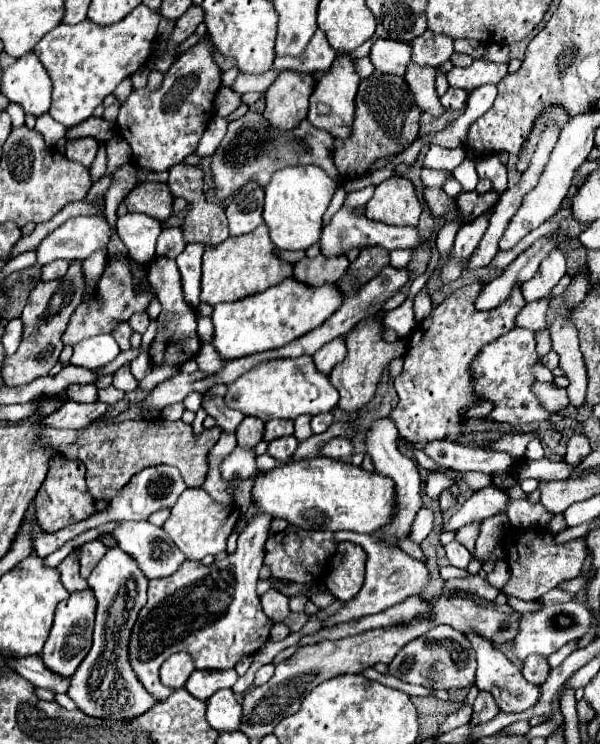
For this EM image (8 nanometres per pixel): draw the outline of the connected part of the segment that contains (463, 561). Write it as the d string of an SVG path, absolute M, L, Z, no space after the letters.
M452 541L452 543L446 545L446 555L448 555L450 565L454 565L454 567L462 567L462 569L466 569L468 563L472 561L470 551L468 551L464 545L460 545L458 541Z

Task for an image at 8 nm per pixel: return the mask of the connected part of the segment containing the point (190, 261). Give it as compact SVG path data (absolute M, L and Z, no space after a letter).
M190 243L184 247L184 251L176 257L180 275L182 275L182 287L184 287L184 295L186 301L192 307L198 307L200 303L200 261L202 261L202 253L204 253L204 245L200 243Z

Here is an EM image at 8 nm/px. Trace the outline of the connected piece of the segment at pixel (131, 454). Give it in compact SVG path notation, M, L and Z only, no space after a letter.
M156 417L148 421L140 419L122 423L92 423L80 431L44 427L36 445L58 447L58 451L70 459L80 459L86 465L86 485L90 495L94 499L110 501L138 471L160 463L178 467L188 487L202 487L208 473L208 451L216 445L220 433L220 427L212 427L204 429L200 435L194 435L192 425L184 421L166 421Z

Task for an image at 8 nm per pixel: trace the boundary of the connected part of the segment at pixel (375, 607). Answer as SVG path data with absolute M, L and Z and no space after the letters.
M336 531L334 533L336 541L354 541L358 543L366 553L366 581L362 591L356 595L354 601L346 603L336 615L326 619L326 625L338 625L344 621L352 621L352 619L360 619L364 615L372 615L378 611L384 611L396 603L402 603L404 599L408 599L410 595L420 595L420 593L408 593L408 591L424 591L430 585L430 571L424 563L412 559L410 555L406 555L400 549L394 547L386 547L384 543L374 541L370 535L358 535L358 533L348 533L348 531Z

